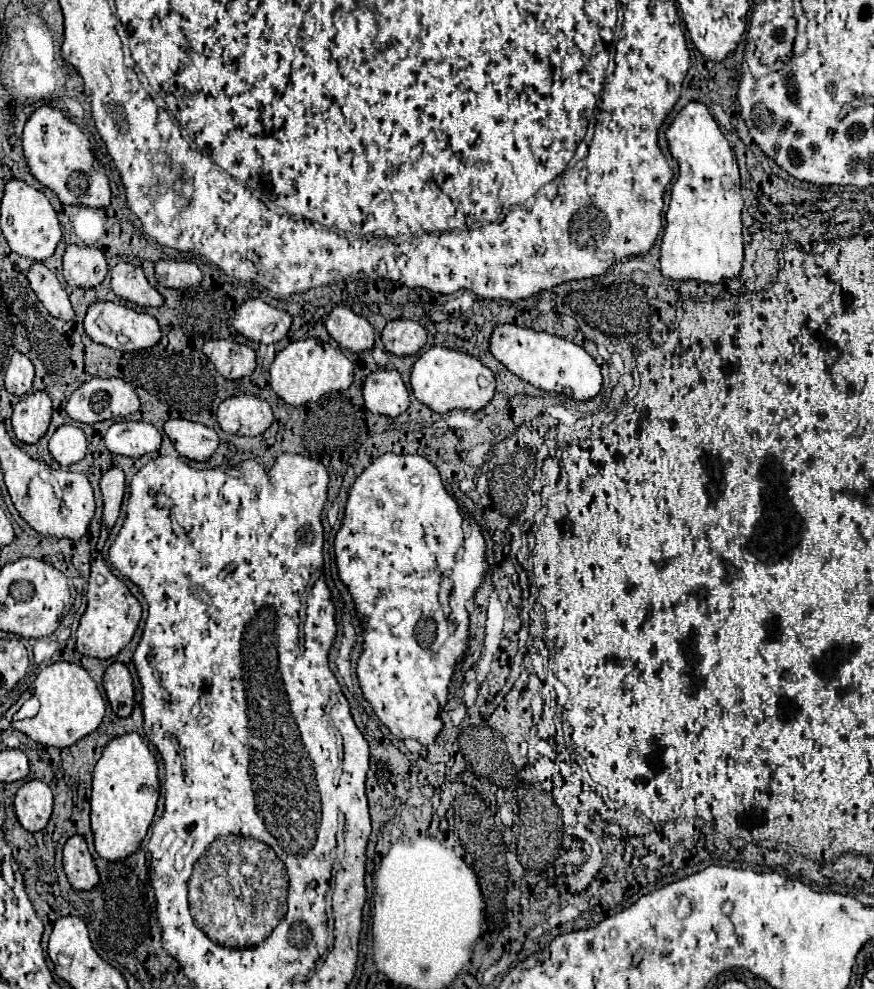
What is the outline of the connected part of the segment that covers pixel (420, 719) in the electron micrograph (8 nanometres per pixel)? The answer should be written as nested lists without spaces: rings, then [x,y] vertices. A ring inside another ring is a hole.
[[[383,454],[379,456],[377,460],[373,460],[373,464],[369,468],[365,468],[355,484],[351,486],[349,490],[349,500],[347,500],[347,506],[345,506],[345,518],[341,522],[341,528],[335,536],[335,558],[337,558],[337,570],[339,570],[339,578],[341,582],[349,588],[349,594],[353,596],[353,602],[355,602],[355,610],[357,610],[357,616],[359,616],[359,622],[361,622],[361,628],[363,628],[363,650],[359,654],[359,660],[357,660],[357,680],[361,684],[361,690],[363,690],[363,696],[365,700],[371,704],[373,712],[377,714],[377,718],[391,730],[391,734],[399,740],[405,740],[405,738],[415,738],[419,740],[421,744],[431,744],[435,740],[435,736],[439,734],[439,730],[443,728],[441,720],[439,718],[439,710],[445,706],[447,702],[447,686],[451,682],[451,674],[453,674],[453,666],[455,662],[463,656],[465,648],[467,648],[467,626],[469,626],[469,616],[467,616],[467,610],[465,610],[465,602],[475,594],[475,590],[479,588],[481,580],[483,580],[483,574],[487,570],[487,562],[485,562],[485,540],[479,532],[479,526],[475,524],[475,520],[471,518],[469,522],[469,516],[467,512],[461,510],[463,506],[459,506],[459,502],[449,496],[443,488],[443,482],[439,478],[439,472],[437,468],[423,456],[417,456],[417,454]],[[449,580],[451,582],[451,588],[449,588],[449,598],[447,598],[447,606],[449,606],[449,612],[445,612],[443,604],[441,604],[441,586],[443,582]]]

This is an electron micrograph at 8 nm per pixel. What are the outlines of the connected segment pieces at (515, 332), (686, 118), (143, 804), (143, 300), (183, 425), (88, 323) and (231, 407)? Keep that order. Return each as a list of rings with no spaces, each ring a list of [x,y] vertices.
[[[501,324],[493,330],[489,340],[491,354],[521,380],[549,390],[563,392],[575,400],[589,400],[601,390],[601,370],[595,360],[577,344],[531,328],[521,328],[515,324]]]
[[[689,102],[671,122],[665,132],[669,152],[679,164],[679,176],[671,188],[671,202],[665,214],[665,230],[661,242],[661,274],[671,280],[695,280],[707,284],[719,284],[721,280],[735,278],[741,272],[743,262],[743,238],[741,238],[741,186],[739,168],[733,152],[713,120],[709,108],[701,102]]]
[[[123,734],[109,742],[93,770],[91,828],[95,850],[105,860],[121,860],[137,852],[145,838],[159,800],[157,762],[145,740],[137,734]]]
[[[119,262],[111,270],[111,288],[127,302],[139,306],[163,306],[163,296],[147,282],[141,266]]]
[[[181,418],[167,420],[165,434],[171,438],[171,442],[175,444],[175,450],[181,456],[191,458],[195,462],[207,462],[219,446],[219,436],[213,428],[207,428],[197,422],[181,420]]]
[[[97,302],[89,306],[83,324],[85,324],[85,332],[89,334],[93,342],[121,350],[121,352],[137,352],[137,350],[153,348],[153,344],[161,340],[161,328],[155,316],[145,312],[135,312],[127,306],[113,304],[113,302]]]
[[[251,394],[231,396],[217,408],[217,422],[227,434],[259,436],[273,424],[271,406]]]

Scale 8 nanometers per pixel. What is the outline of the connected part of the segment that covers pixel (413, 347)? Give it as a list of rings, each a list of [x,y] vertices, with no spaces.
[[[391,320],[381,332],[381,340],[387,352],[395,356],[409,356],[419,352],[425,346],[427,334],[419,322]]]

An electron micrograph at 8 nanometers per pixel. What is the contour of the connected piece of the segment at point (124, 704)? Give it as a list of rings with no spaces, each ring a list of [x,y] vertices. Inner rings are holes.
[[[113,662],[103,676],[103,688],[113,712],[121,718],[129,716],[135,706],[133,678],[123,662]]]

